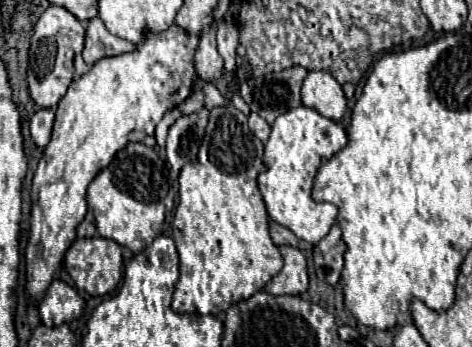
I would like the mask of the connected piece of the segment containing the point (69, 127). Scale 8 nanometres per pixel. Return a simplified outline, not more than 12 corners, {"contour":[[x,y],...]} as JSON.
{"contour":[[177,24],[101,58],[59,100],[25,248],[41,302],[87,186],[191,94]]}

